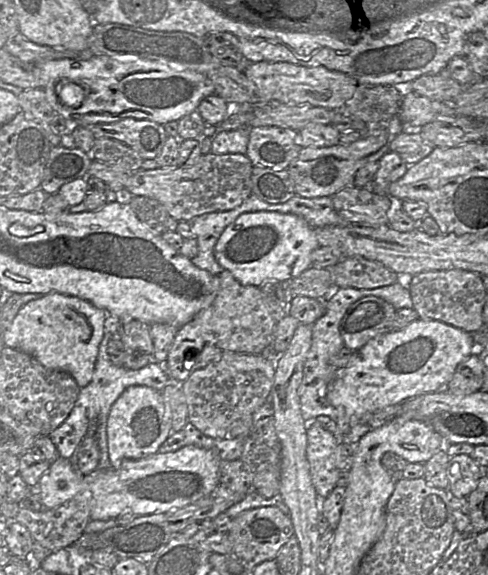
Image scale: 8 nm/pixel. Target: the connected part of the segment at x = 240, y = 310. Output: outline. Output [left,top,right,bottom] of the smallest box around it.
[165,270,277,383]

